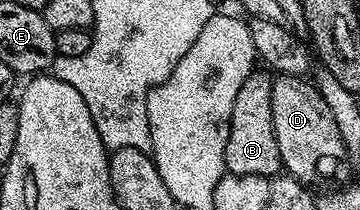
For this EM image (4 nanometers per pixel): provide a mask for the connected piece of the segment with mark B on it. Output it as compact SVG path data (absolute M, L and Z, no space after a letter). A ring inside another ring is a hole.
M257 68L243 80L243 88L239 88L235 96L235 104L229 117L229 135L225 149L225 169L230 174L239 176L263 176L272 179L282 173L283 167L279 156L279 140L275 136L275 124L271 120L271 88L274 75L268 69Z

